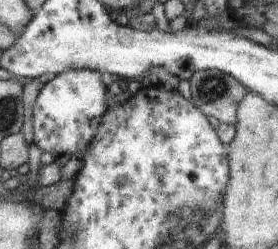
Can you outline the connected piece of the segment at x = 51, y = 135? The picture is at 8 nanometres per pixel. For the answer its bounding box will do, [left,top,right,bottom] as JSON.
[31,70,109,160]

